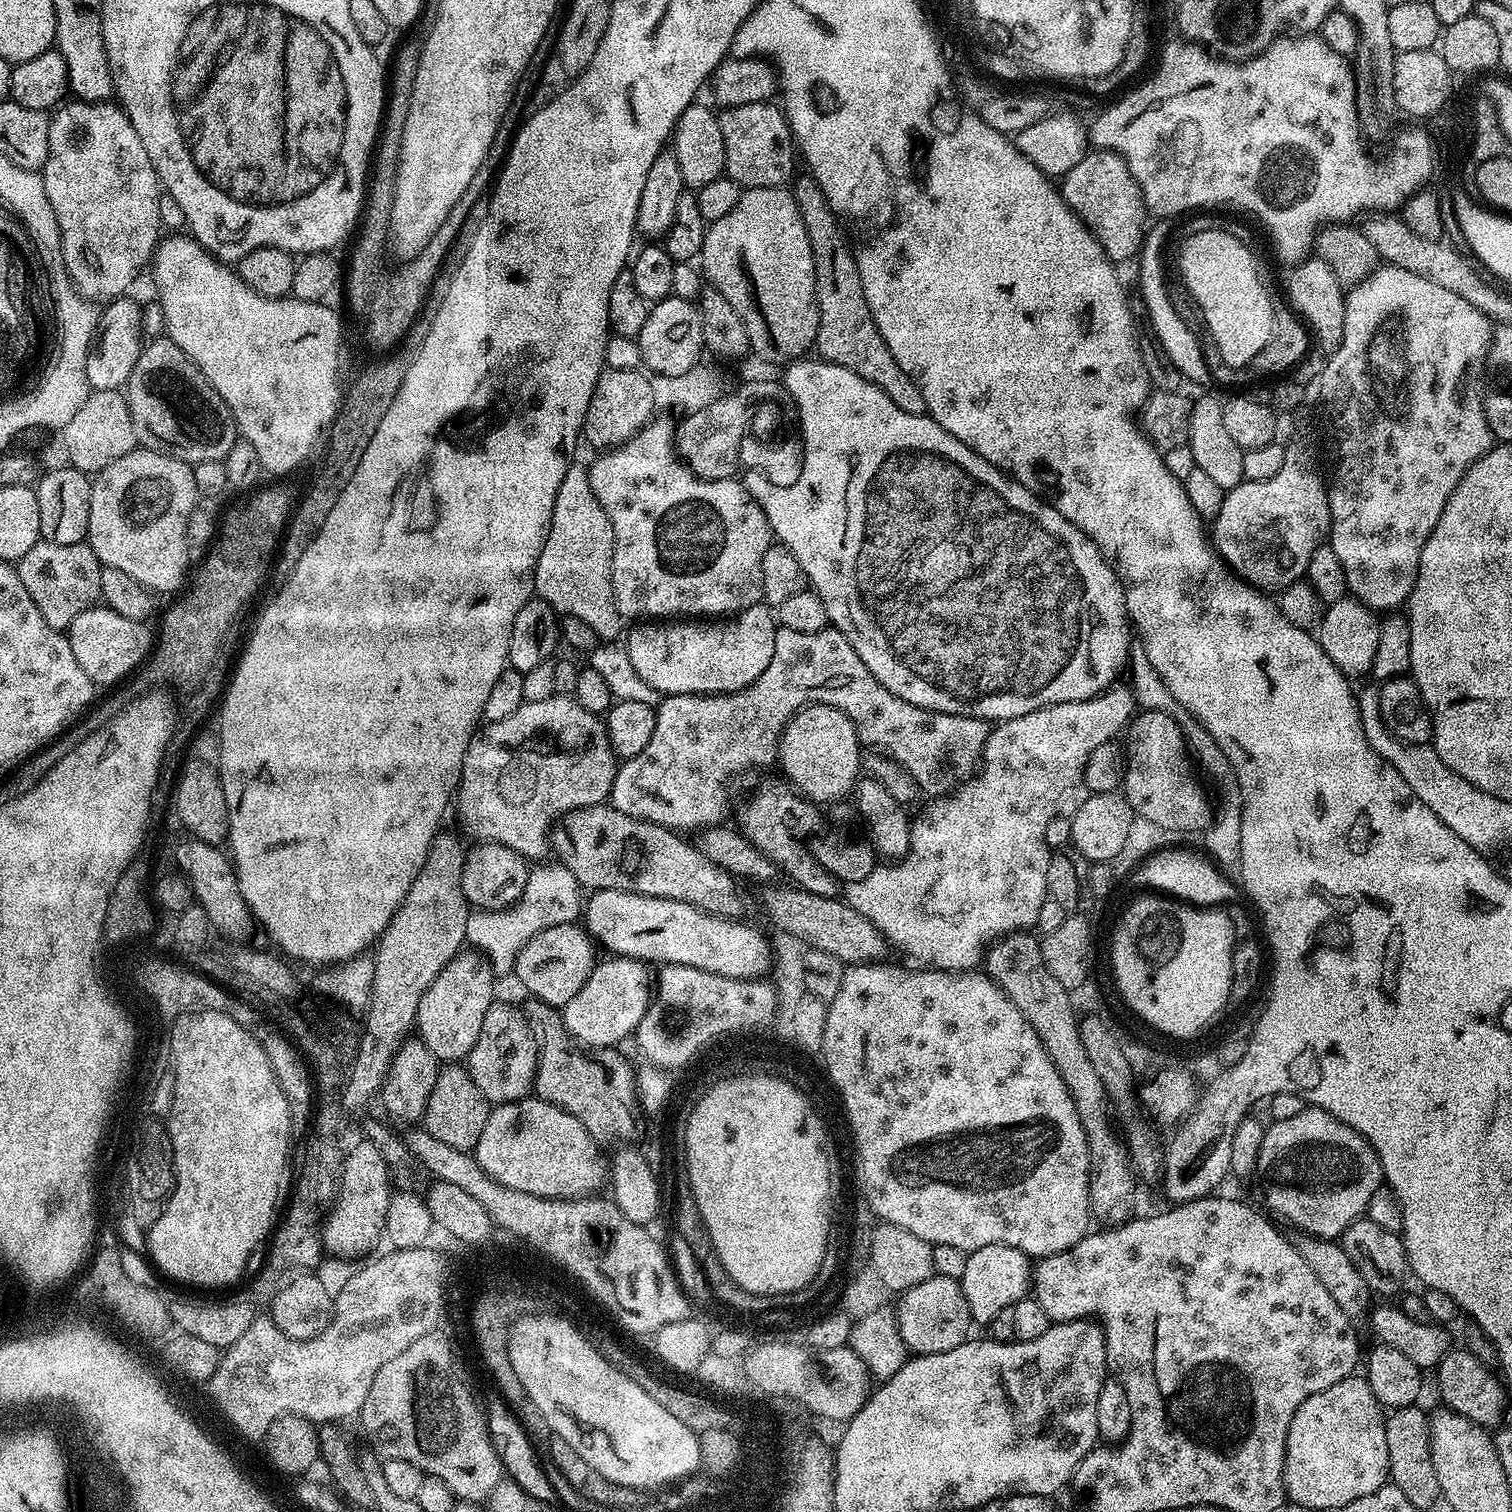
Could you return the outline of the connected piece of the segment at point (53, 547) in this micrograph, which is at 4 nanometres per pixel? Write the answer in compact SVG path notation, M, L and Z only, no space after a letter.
M40 539L18 561L18 571L26 594L34 598L34 606L42 610L42 618L50 626L66 630L82 610L93 607L100 600L101 562L86 542L58 546L58 542Z

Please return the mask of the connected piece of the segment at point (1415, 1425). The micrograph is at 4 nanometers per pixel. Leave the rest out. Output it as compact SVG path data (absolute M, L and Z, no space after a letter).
M1420 1406L1398 1408L1387 1413L1384 1429L1386 1430L1386 1454L1388 1455L1388 1480L1418 1510L1432 1508L1441 1503L1442 1497L1438 1486L1438 1474L1434 1474L1434 1462L1428 1445L1428 1421Z

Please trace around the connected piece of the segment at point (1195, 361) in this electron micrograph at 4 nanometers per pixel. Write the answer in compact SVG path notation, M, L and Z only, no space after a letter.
M1168 218L1155 219L1145 231L1143 246L1138 253L1138 298L1146 306L1147 316L1153 323L1154 332L1162 343L1163 350L1169 355L1171 362L1182 371L1185 381L1198 386L1206 385L1212 379L1212 373L1206 366L1205 356L1195 334L1190 330L1178 314L1175 313L1173 303L1168 294L1168 280L1164 278L1162 266L1162 248L1172 230L1173 221Z

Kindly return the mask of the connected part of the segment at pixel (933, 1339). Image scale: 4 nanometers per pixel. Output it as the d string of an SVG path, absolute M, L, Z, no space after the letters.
M934 1274L926 1282L905 1290L899 1300L900 1305L894 1308L896 1325L900 1327L905 1346L913 1353L922 1356L942 1354L969 1339L968 1331L974 1328L974 1321L960 1281Z

